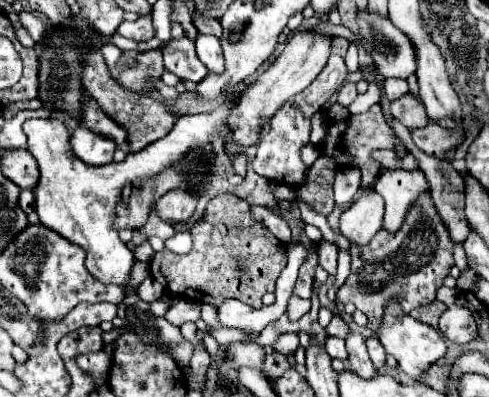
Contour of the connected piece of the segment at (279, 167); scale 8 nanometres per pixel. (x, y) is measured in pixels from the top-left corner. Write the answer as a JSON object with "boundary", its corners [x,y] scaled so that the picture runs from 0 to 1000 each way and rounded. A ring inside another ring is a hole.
{"boundary":[[[677,116],[677,141],[669,166],[661,171],[661,181],[644,196],[644,207],[624,222],[620,232],[611,232],[607,242],[599,242],[583,272],[575,272],[558,302],[554,302],[554,322],[546,332],[546,343],[530,358],[530,378],[521,403],[513,408],[513,423],[566,463],[583,463],[599,479],[607,479],[624,448],[628,448],[628,418],[616,403],[616,373],[632,363],[632,327],[636,327],[636,292],[644,282],[652,282],[661,272],[661,262],[701,217],[706,196],[710,196],[710,166],[706,166],[706,131],[714,116]]]}

